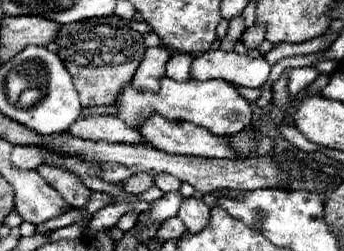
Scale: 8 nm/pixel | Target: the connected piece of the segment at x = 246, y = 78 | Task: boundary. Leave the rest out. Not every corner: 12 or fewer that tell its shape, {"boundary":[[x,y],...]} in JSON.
{"boundary":[[206,51],[192,77],[262,87],[270,63],[236,51]]}

